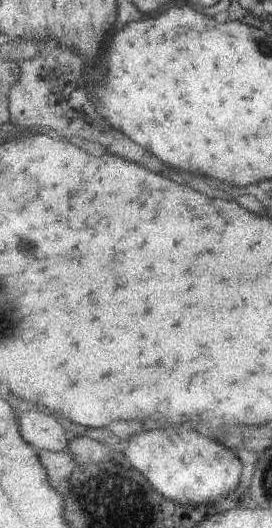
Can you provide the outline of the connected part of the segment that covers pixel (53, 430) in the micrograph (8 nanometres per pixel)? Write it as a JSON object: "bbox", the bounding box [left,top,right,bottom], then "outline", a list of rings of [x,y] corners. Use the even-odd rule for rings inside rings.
{"bbox":[18,409,68,452],"outline":[[[29,409],[18,417],[23,438],[33,447],[40,447],[52,452],[66,451],[68,437],[64,427],[48,413]]]}

